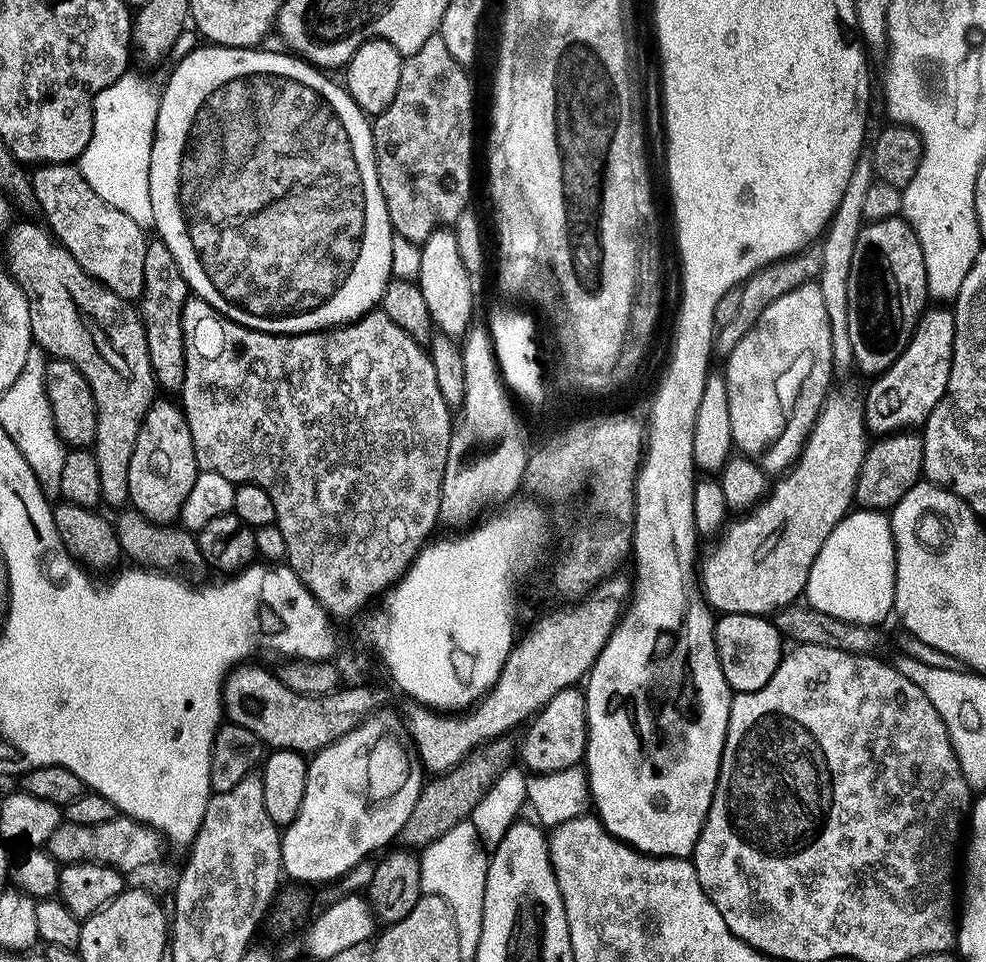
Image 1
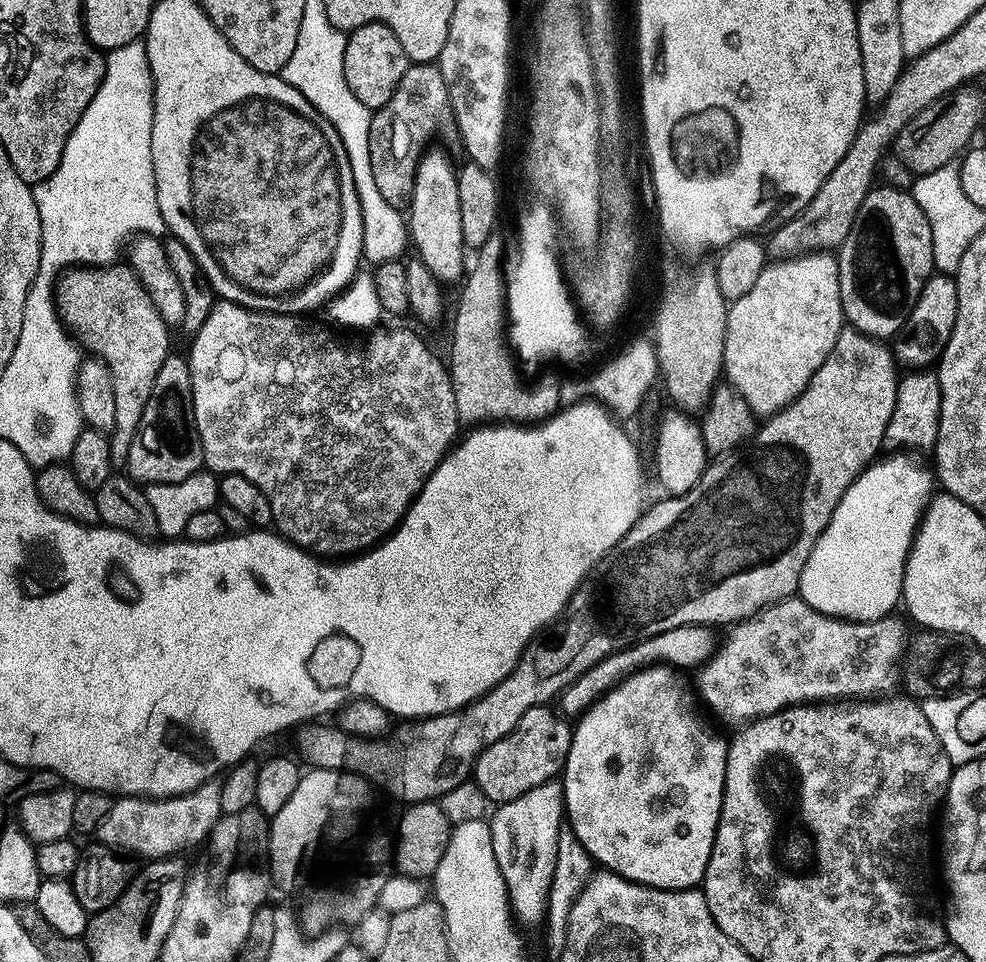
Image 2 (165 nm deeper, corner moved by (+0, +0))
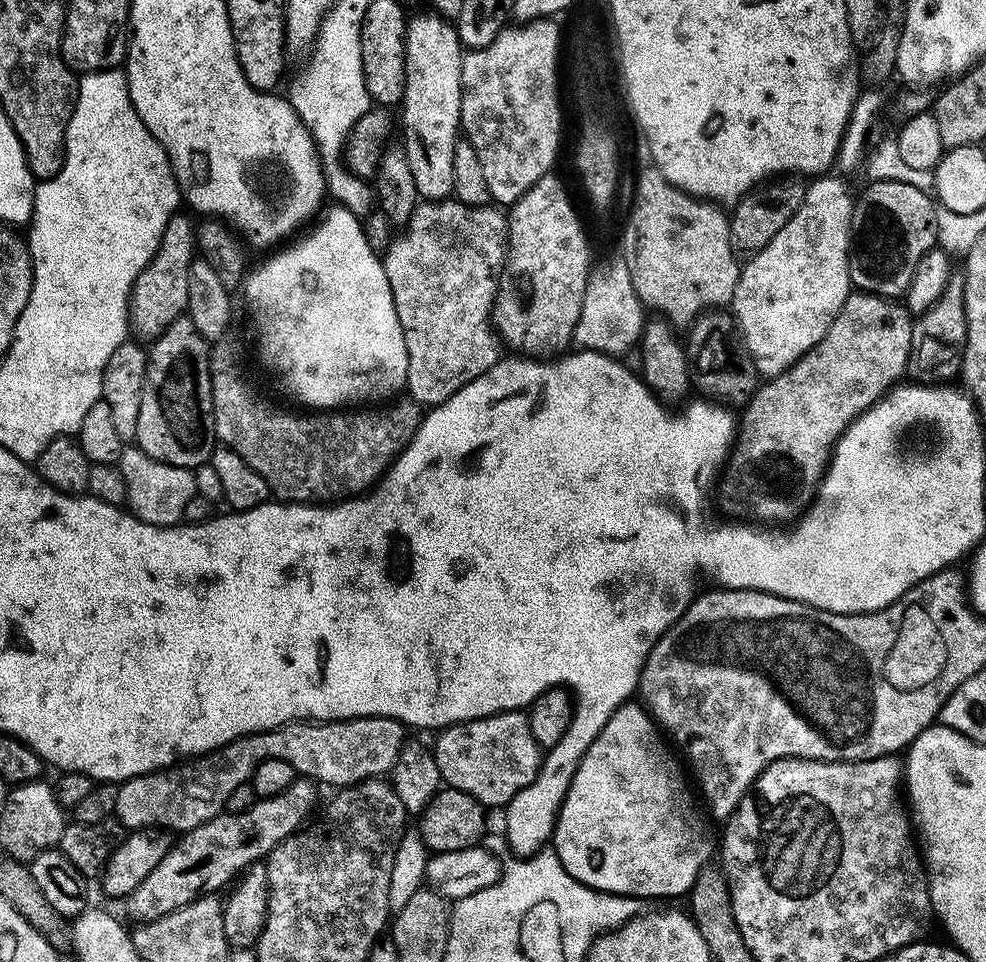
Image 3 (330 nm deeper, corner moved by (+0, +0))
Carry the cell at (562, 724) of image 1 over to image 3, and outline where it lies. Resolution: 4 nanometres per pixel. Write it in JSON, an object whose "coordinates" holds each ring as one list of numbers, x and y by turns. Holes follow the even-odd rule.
{"coordinates":[[523,711,494,712,477,720,452,724,437,736,440,737,436,740,436,746,434,745,434,753,443,783,449,788,457,788,470,794,489,809,503,809,514,798,514,794,518,794,518,790,526,790,526,786,530,786,530,782,541,775,542,747,531,734,530,722]]}

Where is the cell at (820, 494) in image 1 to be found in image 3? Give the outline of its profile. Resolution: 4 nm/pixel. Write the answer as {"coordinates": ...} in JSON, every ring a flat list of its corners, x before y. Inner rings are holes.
{"coordinates":[[849,291,842,310,834,318,830,330,826,330,822,342,818,342,806,354,802,354,802,358,798,358,798,362,794,362,794,366,790,366,782,374,771,377,767,382,761,383,757,387,747,401,746,407,748,409,744,412,744,420,742,416,742,419,739,421,738,435,726,461,726,467,723,469,726,478,724,482,724,496,728,500,732,500,734,511,741,512,744,515,741,517,751,518,756,522,772,522,768,520,789,520,789,522,792,522,811,505,816,495,816,489,819,488,820,481,823,480,825,471,831,461,832,450,840,440,840,435,852,425,852,421,856,417,861,416,870,406,877,404,890,391,893,385,905,375,908,367,910,346,912,345,912,321,913,317,910,315,907,307,895,299,886,296,876,296,872,292]]}

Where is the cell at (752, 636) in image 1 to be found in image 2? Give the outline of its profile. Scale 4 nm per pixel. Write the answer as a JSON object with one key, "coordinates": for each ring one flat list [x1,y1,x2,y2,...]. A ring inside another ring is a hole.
{"coordinates":[[683,624,683,626,676,627,674,630,663,631,662,634,651,636,650,639,640,640,630,647,623,648,622,651,608,655,606,659,596,663,561,692,558,698,561,715,566,718,576,718,583,715,587,712,589,706,604,696,609,689,616,687,626,677,643,668,663,664,681,669,692,667,695,669,697,666,707,663,716,649,716,637,714,638,712,632,713,629,707,625]]}

